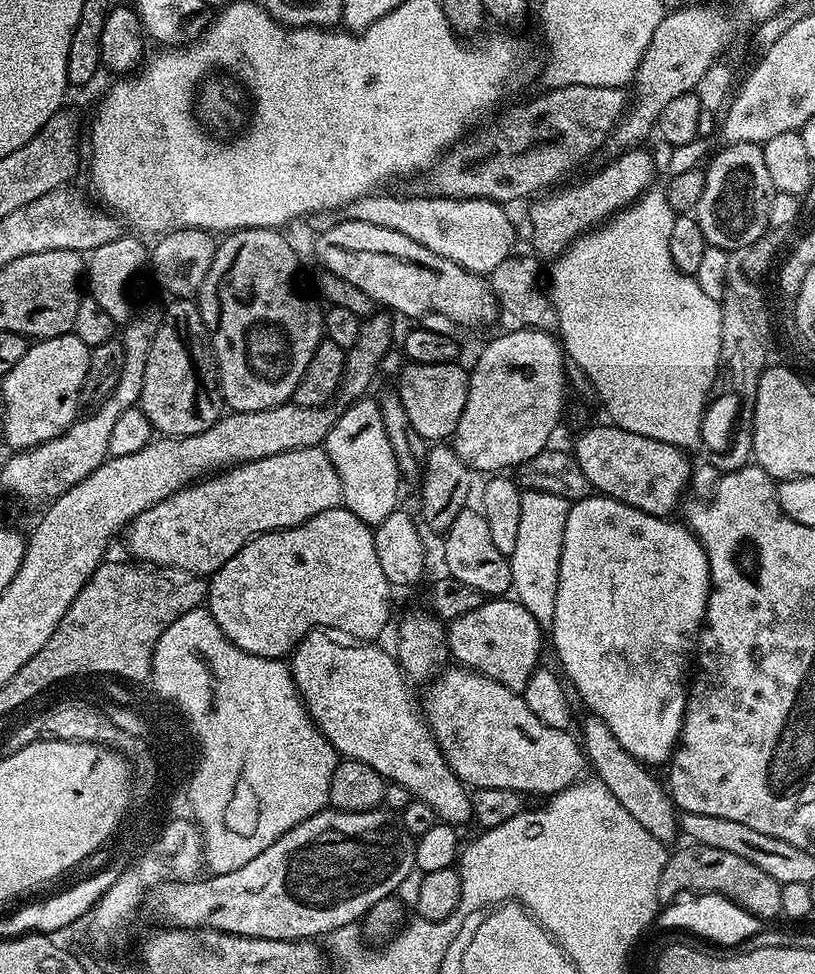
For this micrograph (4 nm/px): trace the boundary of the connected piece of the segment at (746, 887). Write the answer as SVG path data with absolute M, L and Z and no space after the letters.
M689 843L687 847L673 851L666 866L662 866L662 878L658 878L658 898L662 902L669 902L684 891L713 892L742 906L742 910L754 914L762 922L775 921L772 919L781 915L780 883L759 866L746 862L746 858L738 858L738 854L729 854L727 850L714 850L714 846Z

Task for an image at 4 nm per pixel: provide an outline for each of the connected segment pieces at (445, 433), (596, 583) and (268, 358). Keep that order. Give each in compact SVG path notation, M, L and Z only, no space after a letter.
M405 363L400 372L398 391L402 398L402 406L406 406L406 414L410 417L410 426L425 442L444 442L451 437L458 426L458 418L462 418L462 410L466 406L468 393L469 369L459 368L459 363L451 364L413 364Z
M593 494L584 500L575 501L569 507L566 518L566 534L562 538L558 598L554 602L554 618L550 625L552 648L560 659L559 671L566 677L567 683L571 687L572 684L576 687L581 702L588 707L587 711L600 716L602 722L610 726L610 732L614 734L614 738L622 742L622 748L645 766L667 765L671 761L676 743L680 741L680 730L688 701L689 685L686 683L686 677L690 672L690 661L698 648L700 625L704 622L704 611L708 605L708 591L710 590L710 570L704 548L687 526L683 523L675 524L672 520L674 519L651 516L650 513L644 513L642 510L635 509L634 506L601 494Z
M244 228L241 232L225 235L216 245L210 276L213 281L216 279L220 317L210 343L220 377L222 400L233 412L266 410L289 403L295 397L298 382L306 374L320 341L325 339L324 312L318 305L300 297L296 289L300 260L284 234L275 228Z

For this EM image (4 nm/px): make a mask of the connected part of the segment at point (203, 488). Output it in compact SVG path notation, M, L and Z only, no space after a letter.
M323 447L299 448L274 454L270 458L258 458L249 464L237 464L219 474L193 482L135 516L126 528L128 552L132 558L149 566L175 568L178 572L208 578L223 564L230 562L242 546L263 532L293 528L314 518L314 514L322 514L322 510L341 507L341 494L342 482L338 478L338 470L334 470L334 462L330 462Z

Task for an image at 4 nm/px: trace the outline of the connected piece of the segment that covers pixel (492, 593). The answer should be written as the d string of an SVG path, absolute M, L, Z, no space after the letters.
M465 506L458 514L458 518L454 518L448 531L443 533L442 540L444 540L444 564L448 567L445 568L447 575L478 590L488 598L503 597L511 589L512 565L509 557L504 556L502 550L494 546L490 526L486 526L483 512L475 507Z

